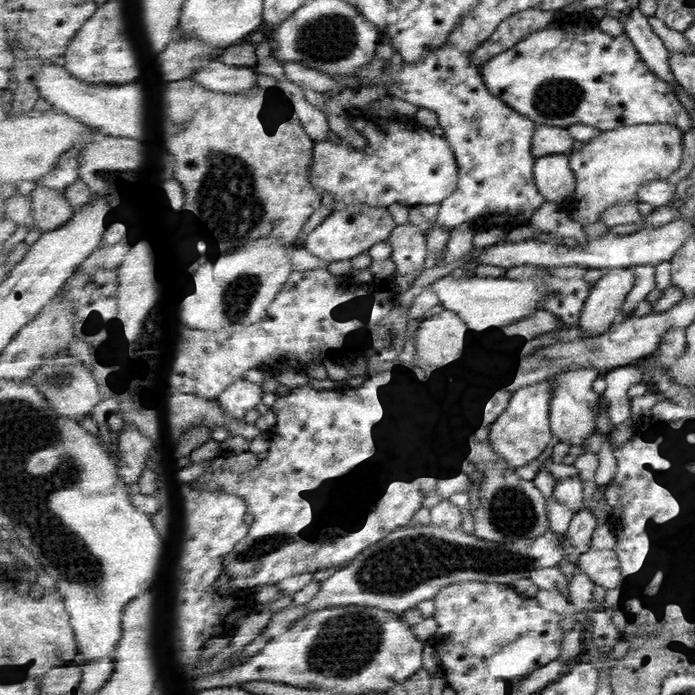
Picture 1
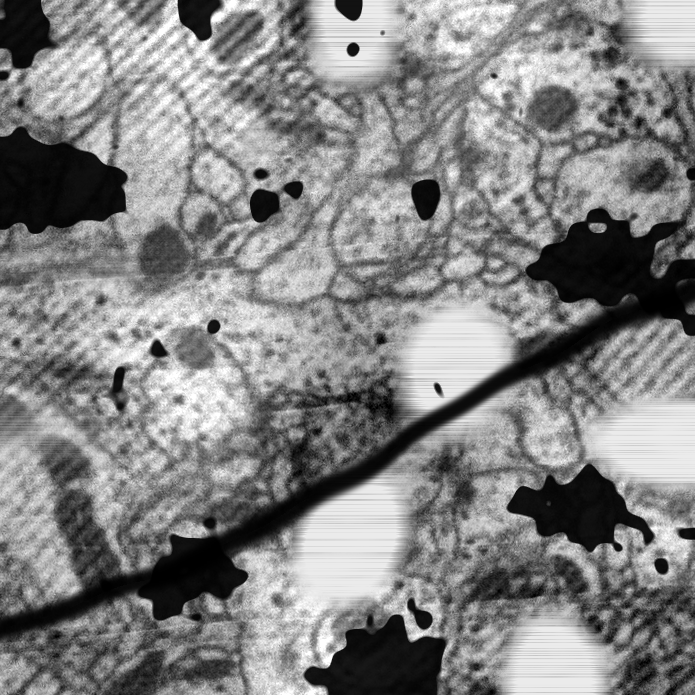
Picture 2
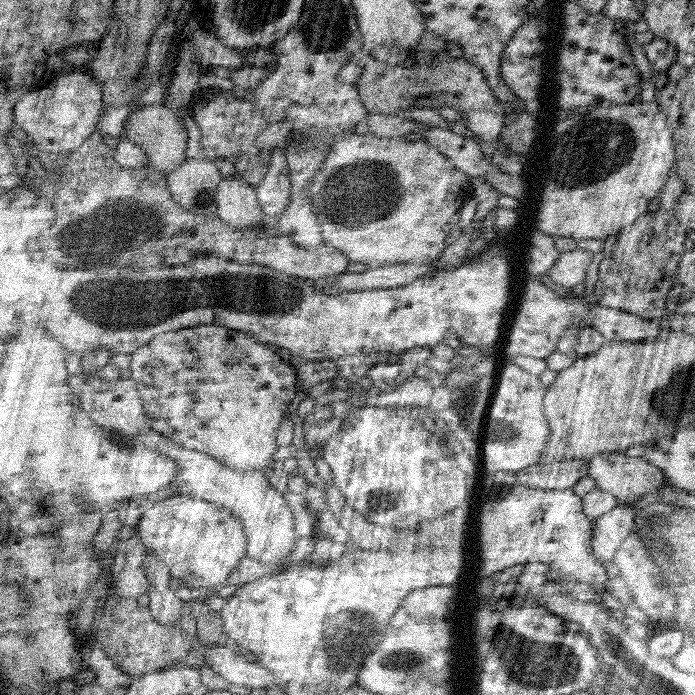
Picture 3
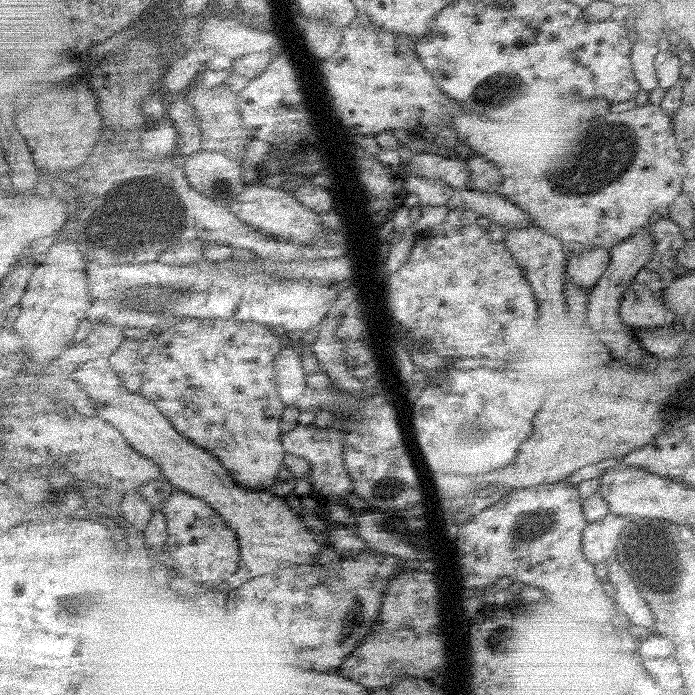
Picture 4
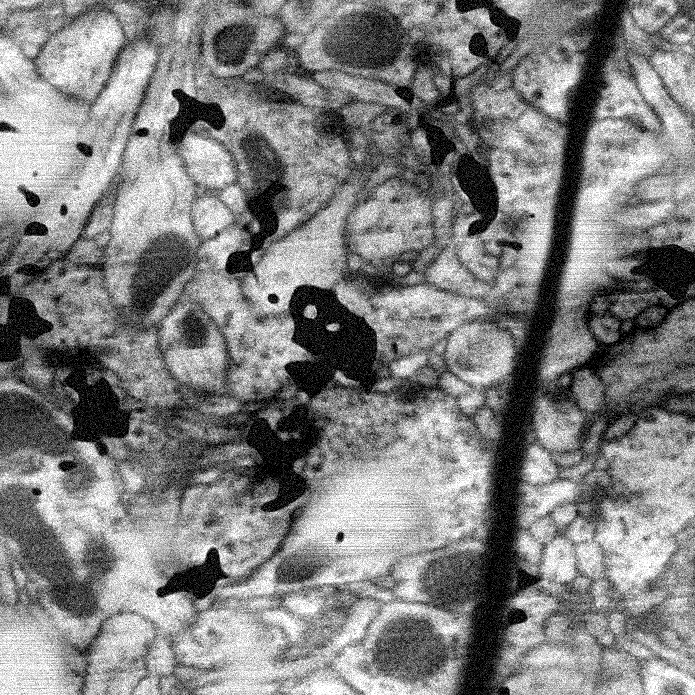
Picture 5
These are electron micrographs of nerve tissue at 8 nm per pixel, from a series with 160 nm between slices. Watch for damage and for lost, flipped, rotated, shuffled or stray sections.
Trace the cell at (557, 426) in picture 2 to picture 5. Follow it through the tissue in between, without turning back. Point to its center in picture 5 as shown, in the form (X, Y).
(535, 464)

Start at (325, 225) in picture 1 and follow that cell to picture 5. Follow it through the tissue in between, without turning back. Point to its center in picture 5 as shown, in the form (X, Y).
(398, 218)

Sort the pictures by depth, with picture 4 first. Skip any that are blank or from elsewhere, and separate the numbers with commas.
4, 3, 2, 5, 1

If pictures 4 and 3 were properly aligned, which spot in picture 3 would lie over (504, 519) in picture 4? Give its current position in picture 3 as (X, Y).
(510, 509)

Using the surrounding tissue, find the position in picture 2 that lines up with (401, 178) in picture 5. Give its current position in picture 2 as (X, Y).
(388, 187)

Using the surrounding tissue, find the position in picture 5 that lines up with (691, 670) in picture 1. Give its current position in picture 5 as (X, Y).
(679, 666)

